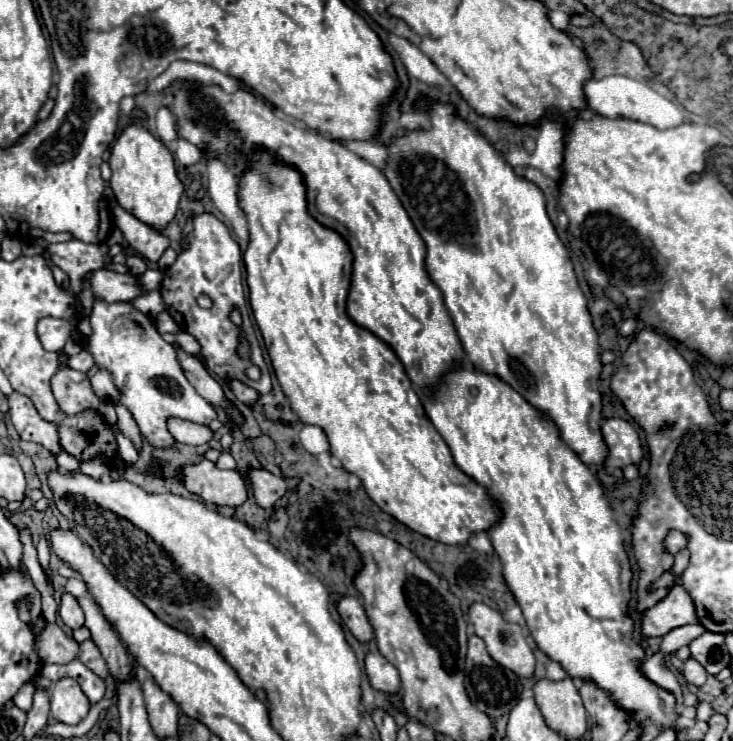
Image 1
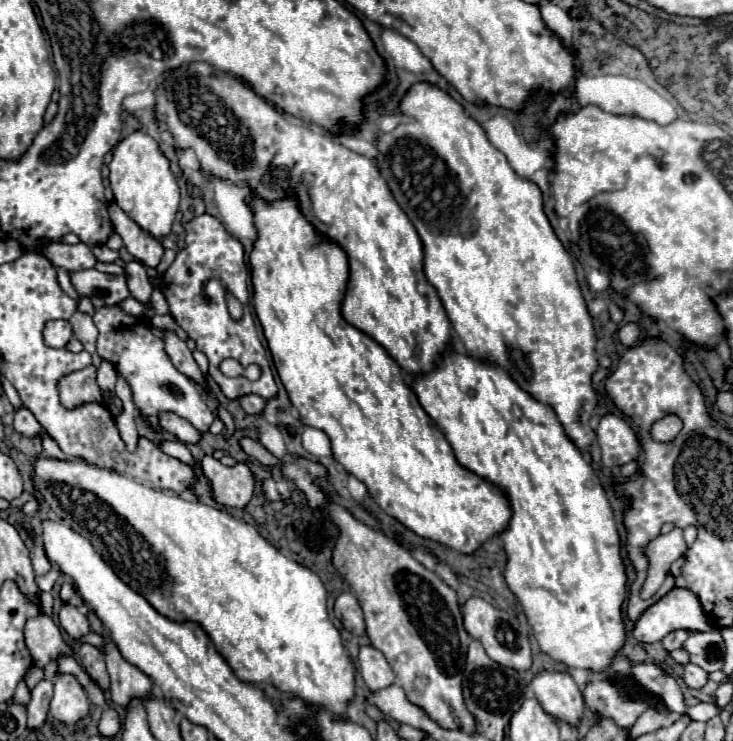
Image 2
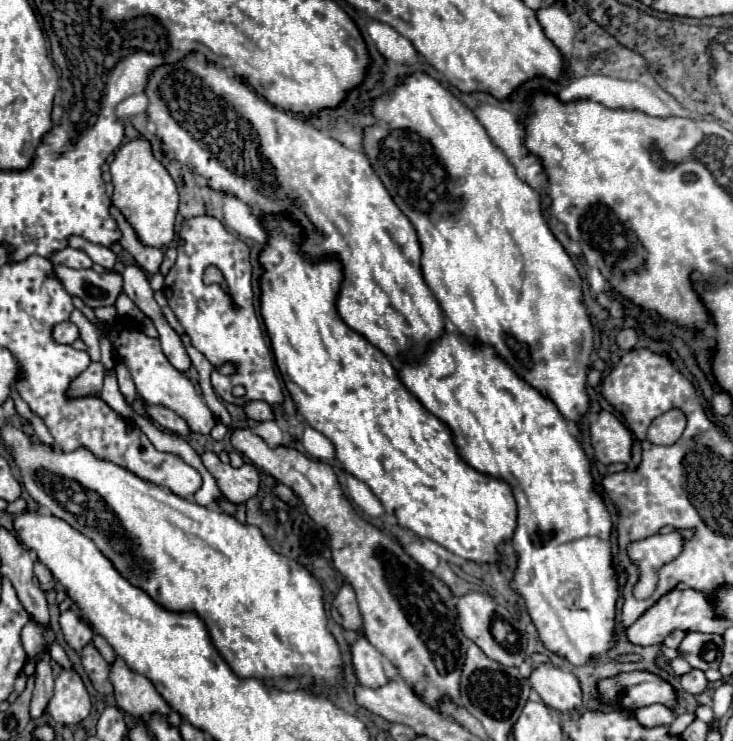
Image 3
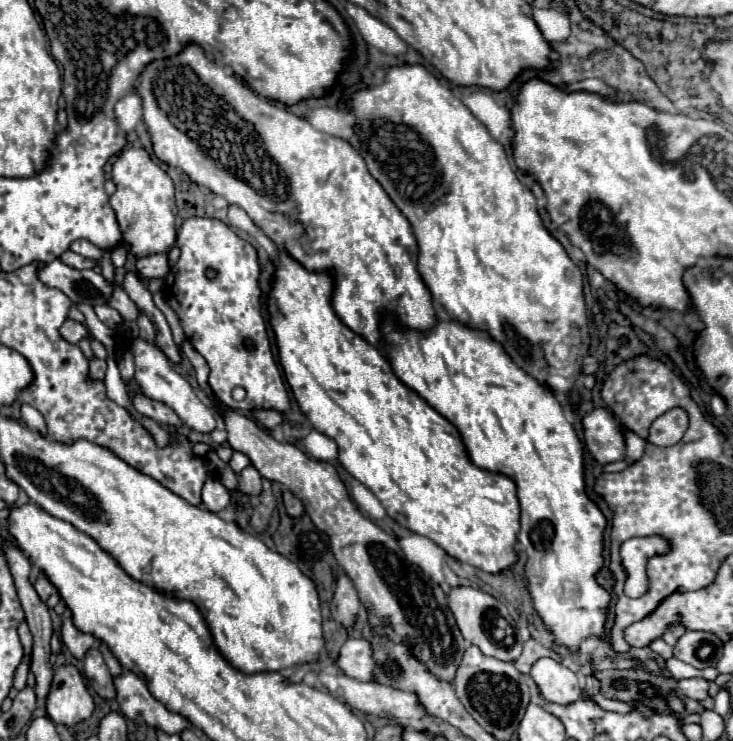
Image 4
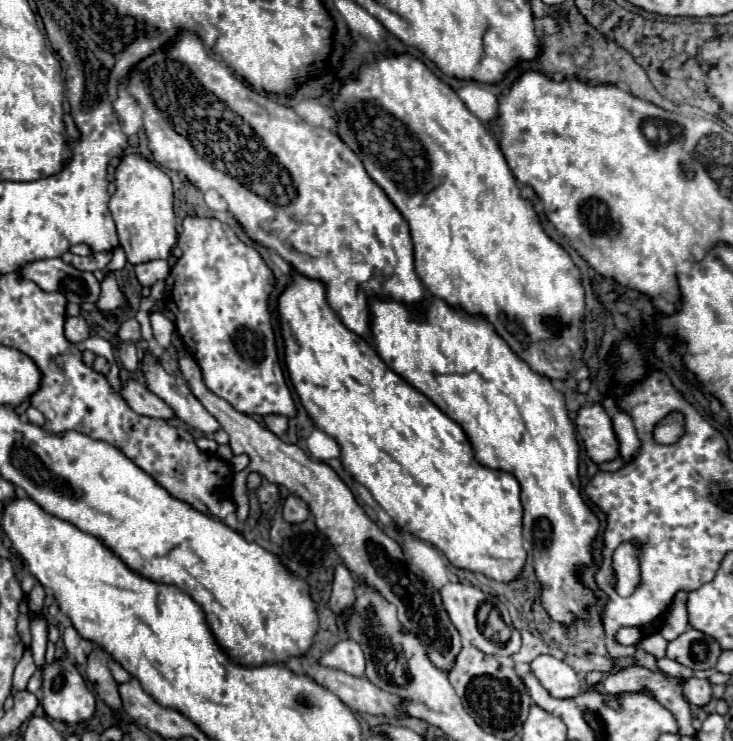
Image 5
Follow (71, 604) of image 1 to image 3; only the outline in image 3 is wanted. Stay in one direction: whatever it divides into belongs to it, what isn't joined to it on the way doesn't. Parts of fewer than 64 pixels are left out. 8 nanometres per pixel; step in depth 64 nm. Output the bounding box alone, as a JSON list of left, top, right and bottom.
[60,610,92,652]

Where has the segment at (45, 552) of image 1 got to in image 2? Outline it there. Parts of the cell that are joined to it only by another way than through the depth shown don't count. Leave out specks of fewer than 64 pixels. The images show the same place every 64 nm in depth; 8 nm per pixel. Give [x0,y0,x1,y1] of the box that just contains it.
[32,544,50,576]

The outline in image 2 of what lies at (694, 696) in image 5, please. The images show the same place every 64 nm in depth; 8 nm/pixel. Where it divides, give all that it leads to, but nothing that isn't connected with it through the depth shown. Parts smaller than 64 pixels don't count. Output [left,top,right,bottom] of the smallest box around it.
[682,664,708,690]

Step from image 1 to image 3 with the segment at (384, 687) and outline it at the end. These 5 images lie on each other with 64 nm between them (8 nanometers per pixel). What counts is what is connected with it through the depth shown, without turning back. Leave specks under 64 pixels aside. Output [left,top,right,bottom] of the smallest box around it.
[350,638,386,688]

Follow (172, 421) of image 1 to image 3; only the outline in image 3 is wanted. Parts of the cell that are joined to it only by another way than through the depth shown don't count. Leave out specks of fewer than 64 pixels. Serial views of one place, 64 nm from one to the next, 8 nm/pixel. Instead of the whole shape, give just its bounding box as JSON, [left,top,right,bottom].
[146,406,190,434]

